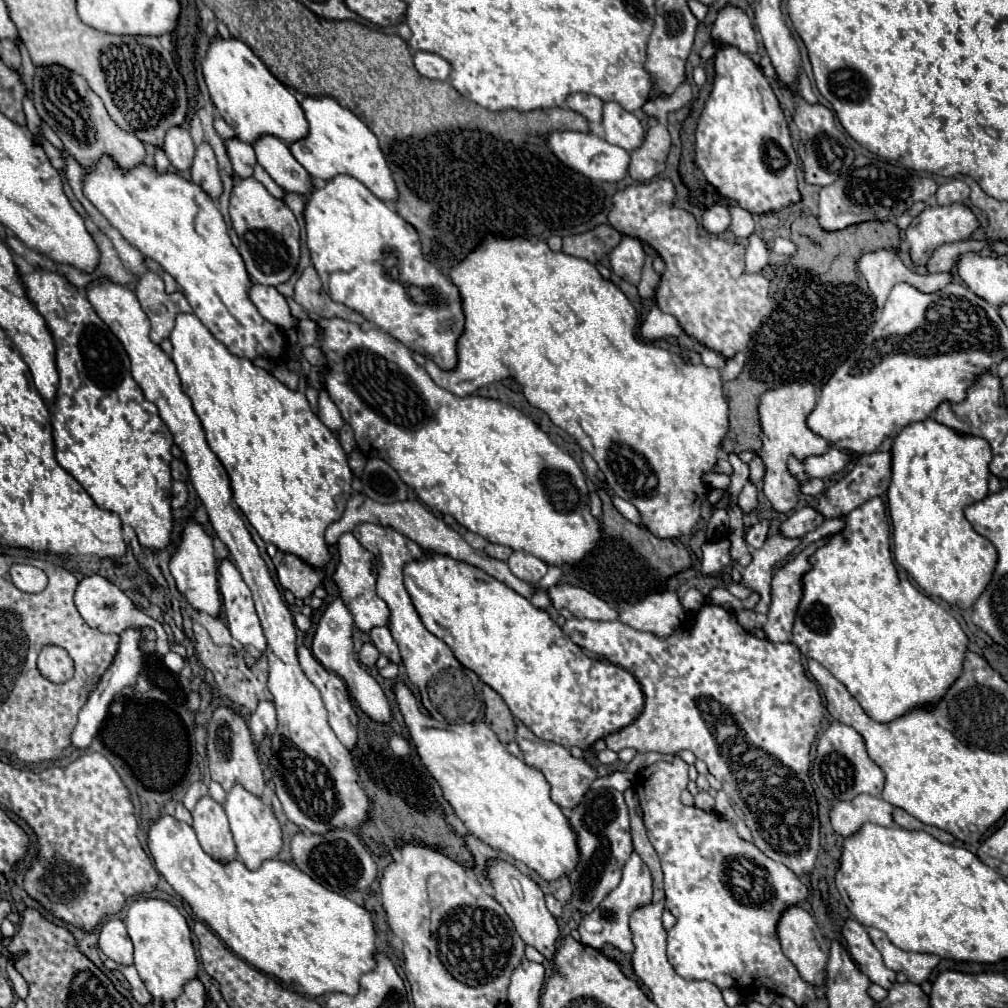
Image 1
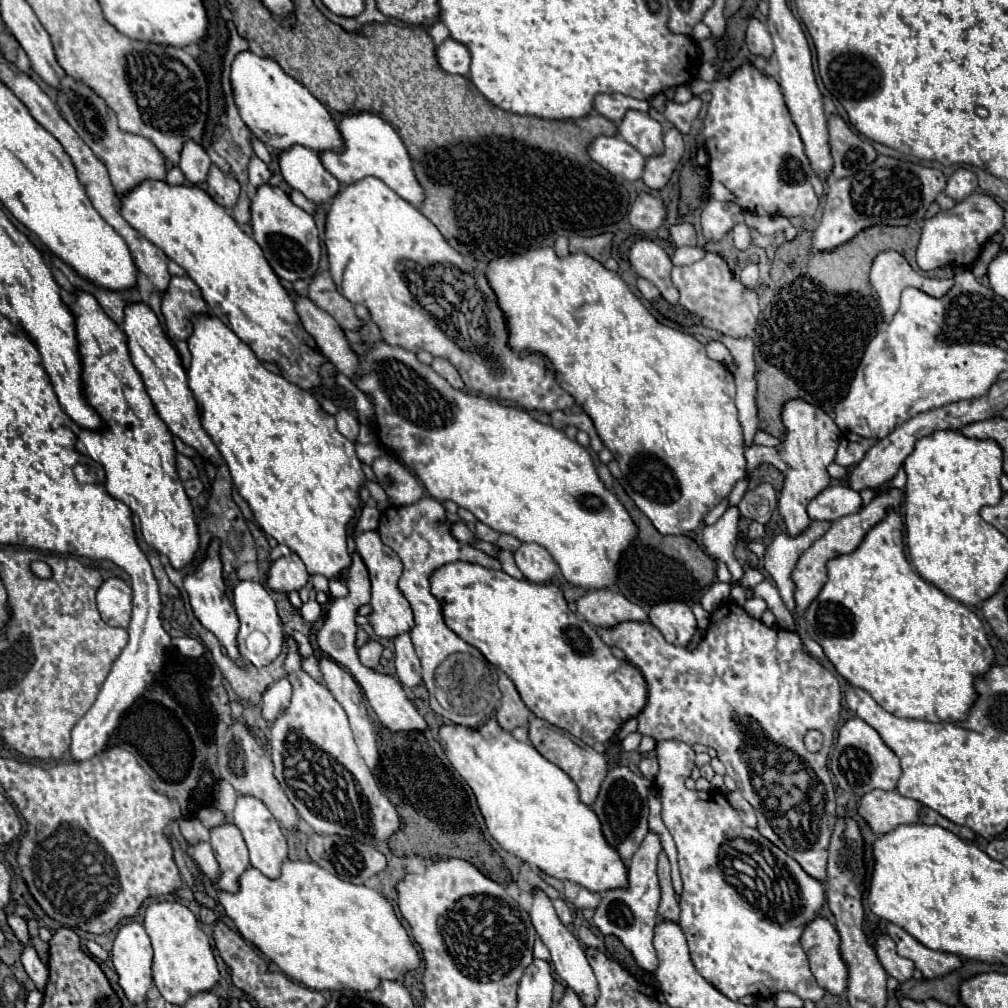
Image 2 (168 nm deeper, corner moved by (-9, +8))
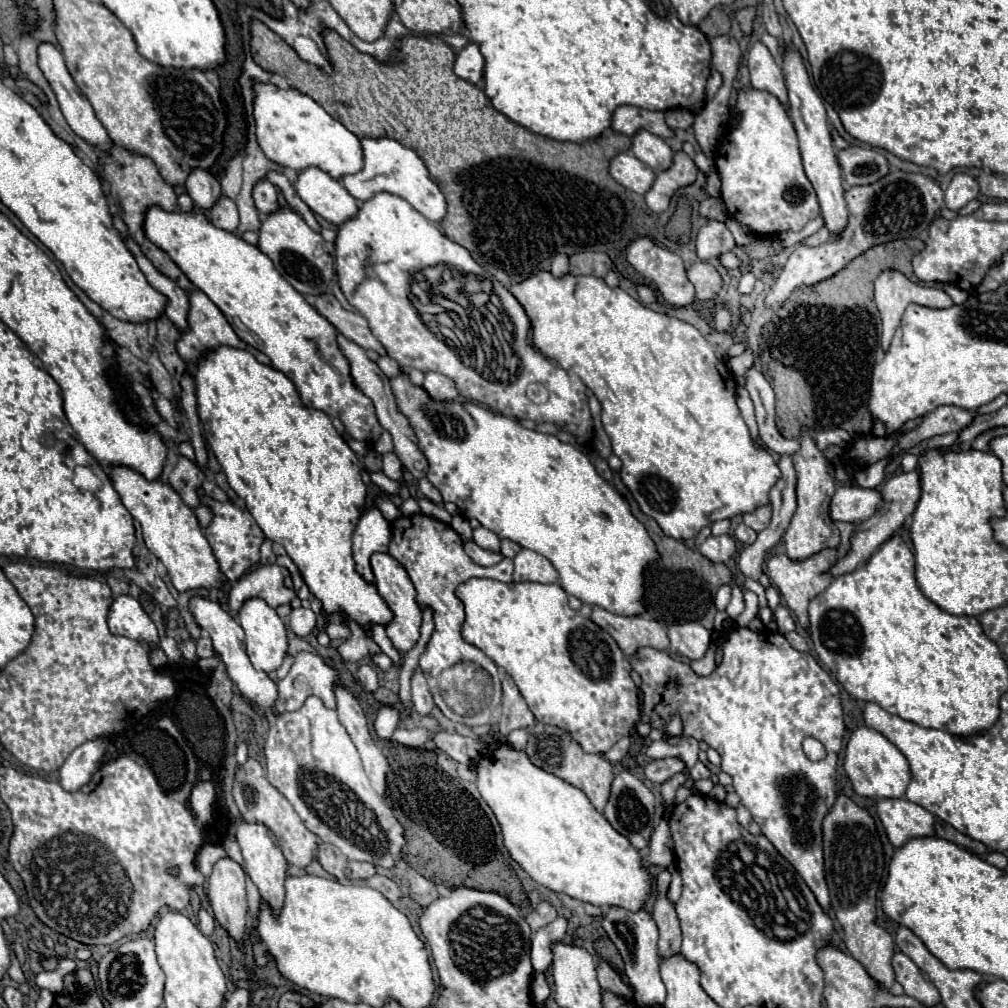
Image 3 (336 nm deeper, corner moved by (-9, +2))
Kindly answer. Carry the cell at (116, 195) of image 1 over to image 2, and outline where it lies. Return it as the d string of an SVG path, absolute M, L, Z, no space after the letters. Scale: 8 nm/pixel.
M146 179L134 189L120 195L120 215L142 237L160 247L168 255L168 259L176 261L188 273L188 277L200 287L210 313L222 319L222 323L230 327L230 331L234 331L260 361L274 361L288 381L306 391L310 391L312 387L320 387L318 367L326 357L322 357L314 339L304 331L294 311L292 297L286 293L278 275L264 259L260 245L250 235L240 231L226 207L214 203L214 199L210 199L210 195L198 185L168 185L166 181Z

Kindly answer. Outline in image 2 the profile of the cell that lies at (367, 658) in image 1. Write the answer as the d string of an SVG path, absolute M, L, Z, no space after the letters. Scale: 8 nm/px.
M368 641L366 645L362 645L358 649L358 655L360 655L360 661L366 665L366 667L376 667L380 657L382 657L382 645L378 641Z

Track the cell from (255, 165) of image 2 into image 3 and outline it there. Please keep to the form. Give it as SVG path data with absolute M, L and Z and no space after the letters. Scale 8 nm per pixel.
M262 179L260 183L256 183L254 187L254 201L256 201L256 207L262 215L270 215L274 211L278 211L278 193L276 193L276 187Z

